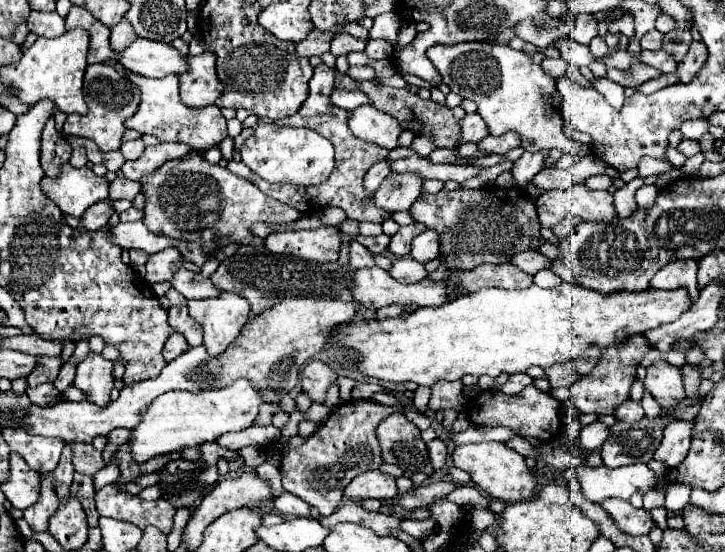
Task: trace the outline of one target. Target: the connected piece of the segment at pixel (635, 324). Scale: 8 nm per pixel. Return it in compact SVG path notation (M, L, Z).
M562 282L556 288L540 288L532 284L526 290L504 290L504 288L482 288L478 292L460 296L438 308L418 308L406 318L392 320L368 320L354 322L350 326L340 326L336 330L336 340L342 346L352 348L360 354L358 370L372 378L388 382L412 380L420 386L432 386L438 380L460 380L466 374L488 374L498 376L500 372L516 374L526 372L530 366L550 368L558 362L568 362L582 356L588 348L620 348L632 334L642 334L660 324L674 322L692 300L684 288L676 290L654 290L644 292L612 292L602 294L588 290L578 284Z

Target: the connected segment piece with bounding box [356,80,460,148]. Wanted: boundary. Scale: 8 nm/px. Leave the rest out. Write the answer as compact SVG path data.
M356 80L358 90L364 92L370 98L370 104L380 110L390 114L392 118L398 120L402 130L410 130L416 136L430 136L436 144L436 148L458 148L460 142L460 120L454 118L452 110L444 104L438 104L434 100L422 100L418 94L410 92L408 88L392 88L384 86L378 80Z

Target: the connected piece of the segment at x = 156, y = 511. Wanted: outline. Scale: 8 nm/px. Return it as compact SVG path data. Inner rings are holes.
M106 484L96 492L96 510L100 516L110 516L116 520L126 520L136 524L138 528L146 528L148 524L160 528L164 534L172 530L174 508L166 500L146 502L116 484Z

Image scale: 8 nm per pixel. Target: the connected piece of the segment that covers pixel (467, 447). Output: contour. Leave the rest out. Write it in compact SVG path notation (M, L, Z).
M476 442L456 446L452 452L452 462L456 468L466 470L476 486L480 486L488 496L502 502L522 502L534 496L536 478L530 474L524 456L508 448L504 442Z

